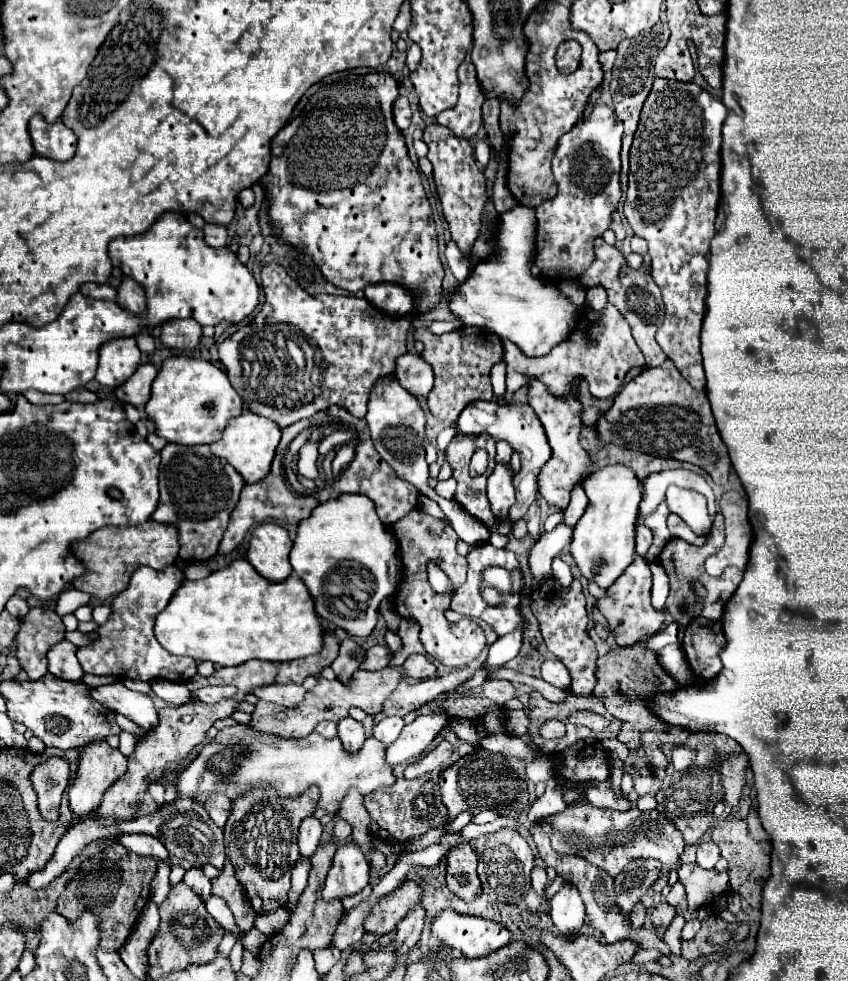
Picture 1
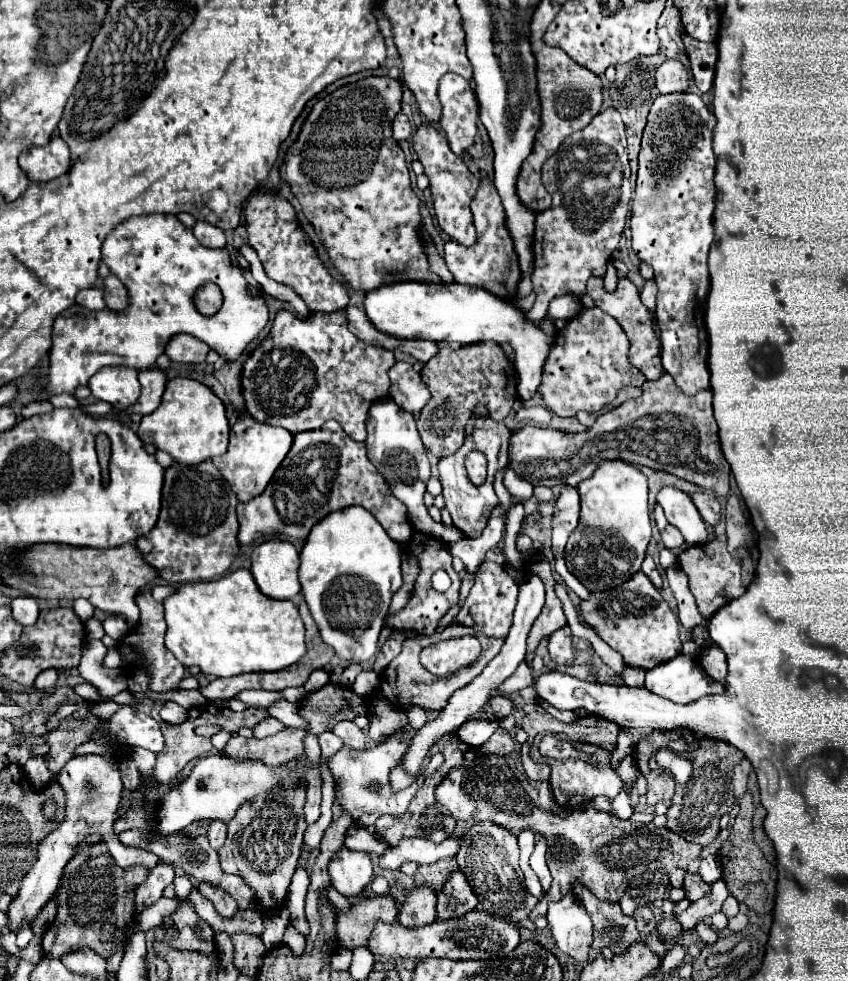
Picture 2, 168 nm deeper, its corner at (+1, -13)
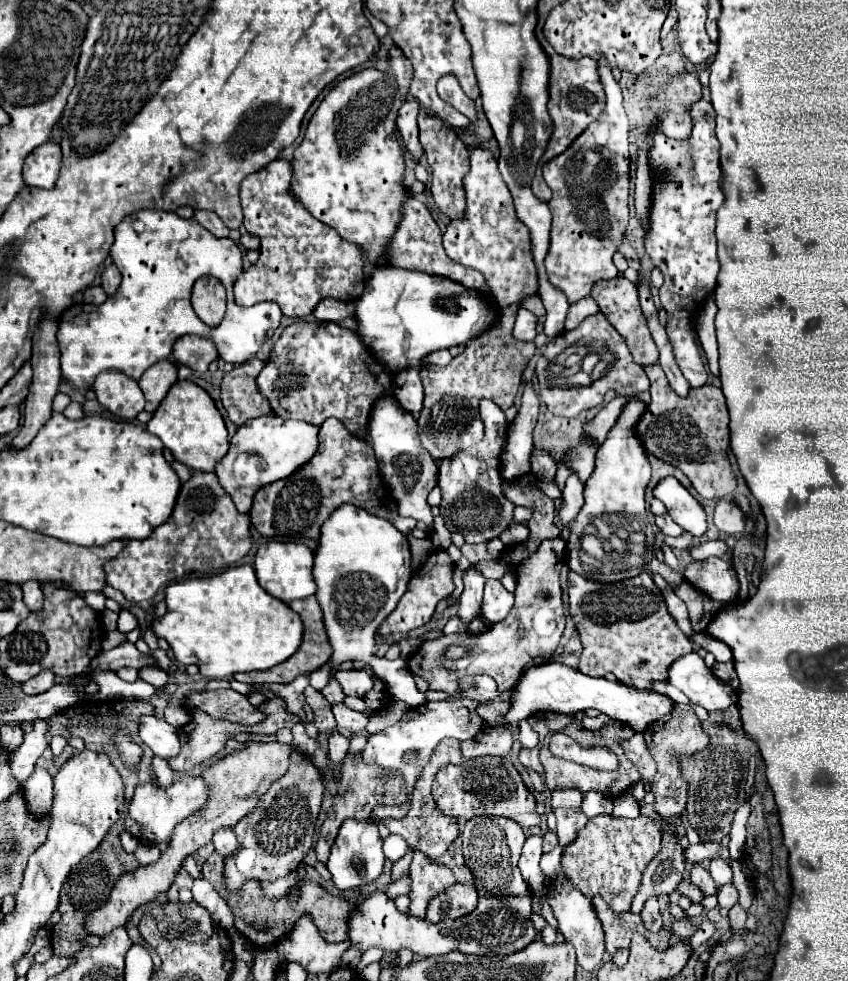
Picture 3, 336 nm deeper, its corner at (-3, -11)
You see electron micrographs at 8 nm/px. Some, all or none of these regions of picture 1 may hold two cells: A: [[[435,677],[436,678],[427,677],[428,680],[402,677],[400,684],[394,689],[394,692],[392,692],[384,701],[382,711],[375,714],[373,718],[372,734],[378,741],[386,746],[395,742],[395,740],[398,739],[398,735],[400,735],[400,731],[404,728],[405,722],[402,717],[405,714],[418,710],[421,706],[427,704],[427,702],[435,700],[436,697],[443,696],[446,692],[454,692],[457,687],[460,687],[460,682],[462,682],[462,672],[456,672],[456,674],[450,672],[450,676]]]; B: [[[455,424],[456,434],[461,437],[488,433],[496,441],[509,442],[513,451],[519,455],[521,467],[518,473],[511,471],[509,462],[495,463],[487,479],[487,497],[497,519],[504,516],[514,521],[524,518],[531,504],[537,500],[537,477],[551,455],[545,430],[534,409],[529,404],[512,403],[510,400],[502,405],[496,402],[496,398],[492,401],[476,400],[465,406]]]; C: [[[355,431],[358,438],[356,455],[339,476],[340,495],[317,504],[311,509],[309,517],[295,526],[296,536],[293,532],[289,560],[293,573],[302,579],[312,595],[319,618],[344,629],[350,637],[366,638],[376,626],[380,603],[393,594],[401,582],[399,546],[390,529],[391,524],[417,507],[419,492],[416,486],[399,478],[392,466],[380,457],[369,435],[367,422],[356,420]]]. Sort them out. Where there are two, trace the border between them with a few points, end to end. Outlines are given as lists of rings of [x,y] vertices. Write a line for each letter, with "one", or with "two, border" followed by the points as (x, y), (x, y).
A: two, border (401, 717), (398, 715), (386, 716), (373, 727)
B: two, border (513, 473), (514, 500), (507, 511), (507, 516)
C: two, border (340, 495), (345, 492), (362, 493), (365, 495), (374, 506), (379, 519), (389, 528)

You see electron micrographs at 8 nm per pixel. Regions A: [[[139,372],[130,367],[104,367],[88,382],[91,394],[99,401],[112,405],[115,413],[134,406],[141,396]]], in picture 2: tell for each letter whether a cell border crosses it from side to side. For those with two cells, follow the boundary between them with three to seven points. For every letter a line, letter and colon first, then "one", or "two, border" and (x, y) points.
A: one

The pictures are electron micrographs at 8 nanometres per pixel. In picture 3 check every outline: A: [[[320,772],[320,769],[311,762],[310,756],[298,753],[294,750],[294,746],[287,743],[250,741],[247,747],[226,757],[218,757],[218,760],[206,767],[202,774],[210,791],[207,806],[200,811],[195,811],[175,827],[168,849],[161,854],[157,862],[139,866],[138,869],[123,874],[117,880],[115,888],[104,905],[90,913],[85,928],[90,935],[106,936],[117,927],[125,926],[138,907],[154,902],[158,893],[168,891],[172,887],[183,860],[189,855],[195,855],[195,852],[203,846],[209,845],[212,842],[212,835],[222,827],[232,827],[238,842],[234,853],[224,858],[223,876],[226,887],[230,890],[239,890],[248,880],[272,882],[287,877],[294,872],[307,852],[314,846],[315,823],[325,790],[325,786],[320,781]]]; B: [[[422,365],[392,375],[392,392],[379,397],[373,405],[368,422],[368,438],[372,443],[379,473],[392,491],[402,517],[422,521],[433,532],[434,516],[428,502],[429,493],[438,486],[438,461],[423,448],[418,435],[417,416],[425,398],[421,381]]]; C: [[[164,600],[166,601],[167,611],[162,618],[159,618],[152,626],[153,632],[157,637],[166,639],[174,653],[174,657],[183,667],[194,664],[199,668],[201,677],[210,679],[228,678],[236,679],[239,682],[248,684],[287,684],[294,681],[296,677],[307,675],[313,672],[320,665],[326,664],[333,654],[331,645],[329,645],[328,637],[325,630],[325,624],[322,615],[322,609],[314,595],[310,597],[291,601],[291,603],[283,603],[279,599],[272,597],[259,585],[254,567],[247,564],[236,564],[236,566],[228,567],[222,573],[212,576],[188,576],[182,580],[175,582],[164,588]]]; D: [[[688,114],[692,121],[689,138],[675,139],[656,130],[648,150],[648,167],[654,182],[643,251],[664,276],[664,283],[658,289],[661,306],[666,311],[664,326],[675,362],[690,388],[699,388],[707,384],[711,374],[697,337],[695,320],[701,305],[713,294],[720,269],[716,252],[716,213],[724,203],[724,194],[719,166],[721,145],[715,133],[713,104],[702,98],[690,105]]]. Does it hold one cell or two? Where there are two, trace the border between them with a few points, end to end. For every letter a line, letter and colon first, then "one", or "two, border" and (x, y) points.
A: two, border (294, 750), (290, 754), (286, 771), (264, 792), (254, 807), (233, 827)
B: two, border (391, 392), (392, 396), (408, 412), (416, 417)
C: two, border (288, 603), (300, 617), (304, 629), (296, 650), (273, 667), (237, 672), (232, 677)
D: one

